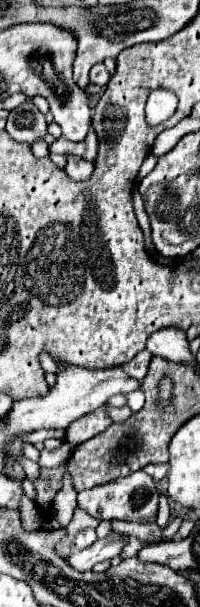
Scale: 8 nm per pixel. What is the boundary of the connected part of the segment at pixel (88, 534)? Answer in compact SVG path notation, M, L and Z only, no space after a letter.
M82 529L82 531L76 535L76 539L74 539L76 549L84 549L84 547L92 545L94 541L96 541L96 531L94 531L94 529Z

